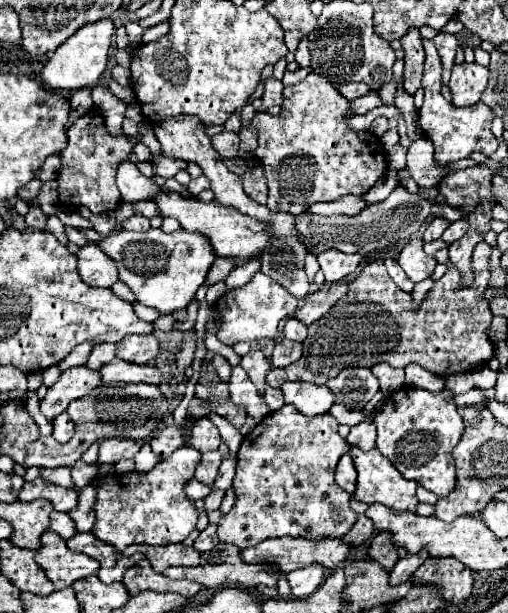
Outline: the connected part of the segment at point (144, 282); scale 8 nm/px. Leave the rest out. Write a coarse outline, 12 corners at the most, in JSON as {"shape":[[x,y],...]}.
{"shape":[[122,230],[98,246],[136,300],[186,308],[216,258],[206,236]]}

